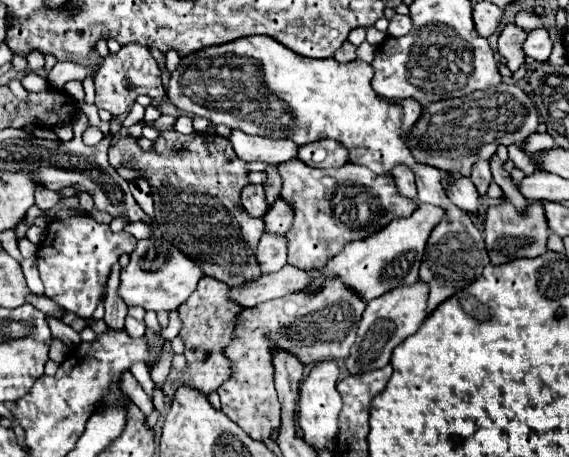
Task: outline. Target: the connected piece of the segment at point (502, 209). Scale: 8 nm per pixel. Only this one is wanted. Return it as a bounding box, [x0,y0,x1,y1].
[485,198,549,264]

